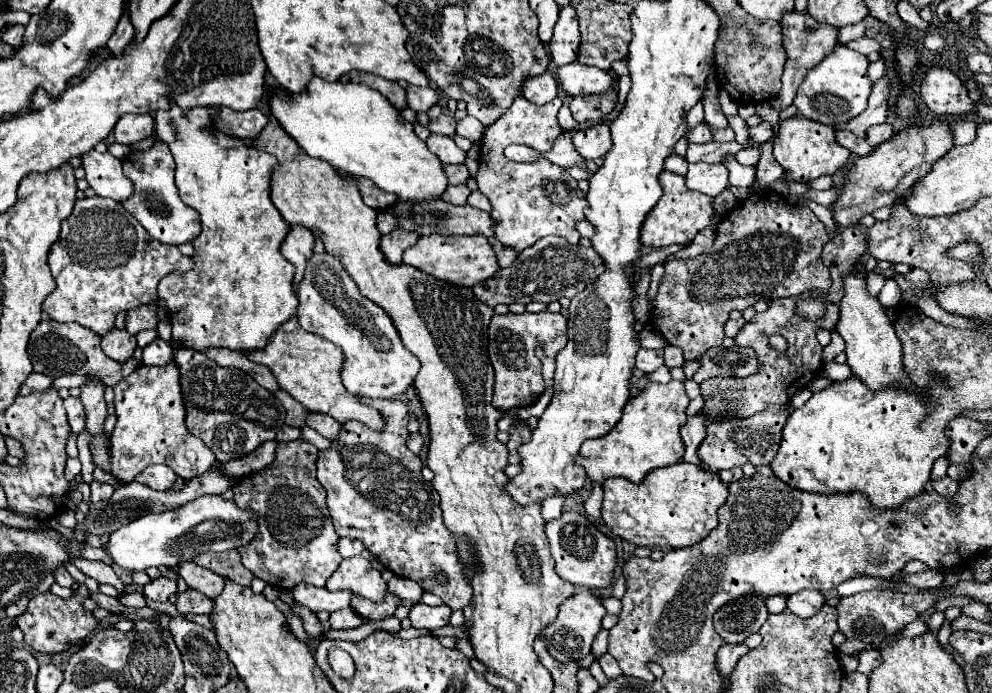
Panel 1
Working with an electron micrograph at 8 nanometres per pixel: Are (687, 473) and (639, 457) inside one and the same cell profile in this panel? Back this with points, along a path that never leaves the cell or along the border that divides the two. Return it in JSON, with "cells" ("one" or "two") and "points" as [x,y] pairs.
{"cells":"two","points":[[602,485],[611,477],[622,477],[632,482],[640,483],[648,475],[648,472],[656,468],[671,466],[682,460]]}

